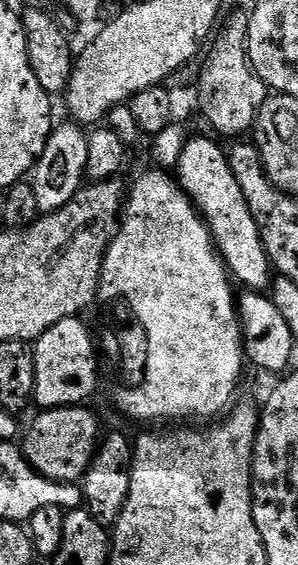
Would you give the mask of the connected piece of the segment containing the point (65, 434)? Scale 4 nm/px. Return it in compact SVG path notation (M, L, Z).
M82 405L43 410L29 429L22 450L40 475L56 483L79 482L92 463L102 437L97 417Z

